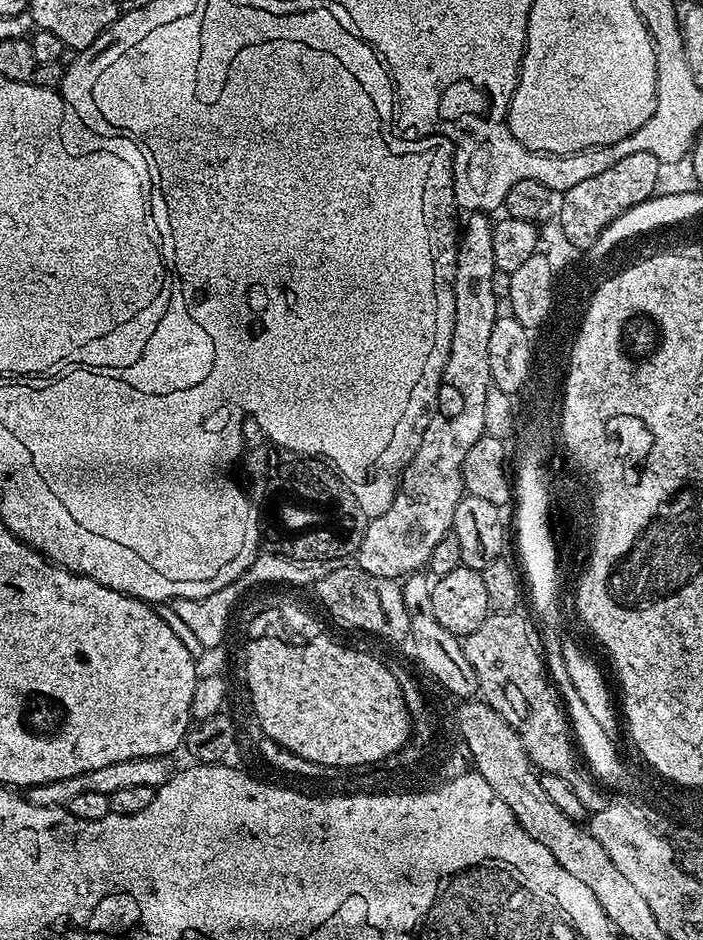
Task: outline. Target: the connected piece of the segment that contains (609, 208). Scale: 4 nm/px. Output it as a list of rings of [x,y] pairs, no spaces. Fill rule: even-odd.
[[[629,154],[622,162],[614,162],[610,170],[578,182],[578,186],[570,186],[570,190],[562,193],[558,221],[564,236],[579,250],[594,246],[601,234],[612,225],[626,210],[646,202],[657,195],[660,184],[662,165],[654,154]]]

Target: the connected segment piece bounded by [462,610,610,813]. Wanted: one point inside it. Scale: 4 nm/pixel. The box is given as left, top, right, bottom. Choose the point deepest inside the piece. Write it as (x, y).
(505, 651)

